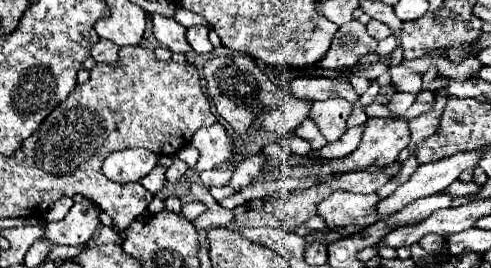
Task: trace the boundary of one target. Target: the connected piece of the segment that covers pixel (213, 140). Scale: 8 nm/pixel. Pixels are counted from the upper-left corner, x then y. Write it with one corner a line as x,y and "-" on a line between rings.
218,122
208,128
200,128
192,138
192,146
196,146
196,150
200,152
198,164
192,168
196,172
212,170
212,168
228,162
228,158
232,156
232,142
230,142
224,126

